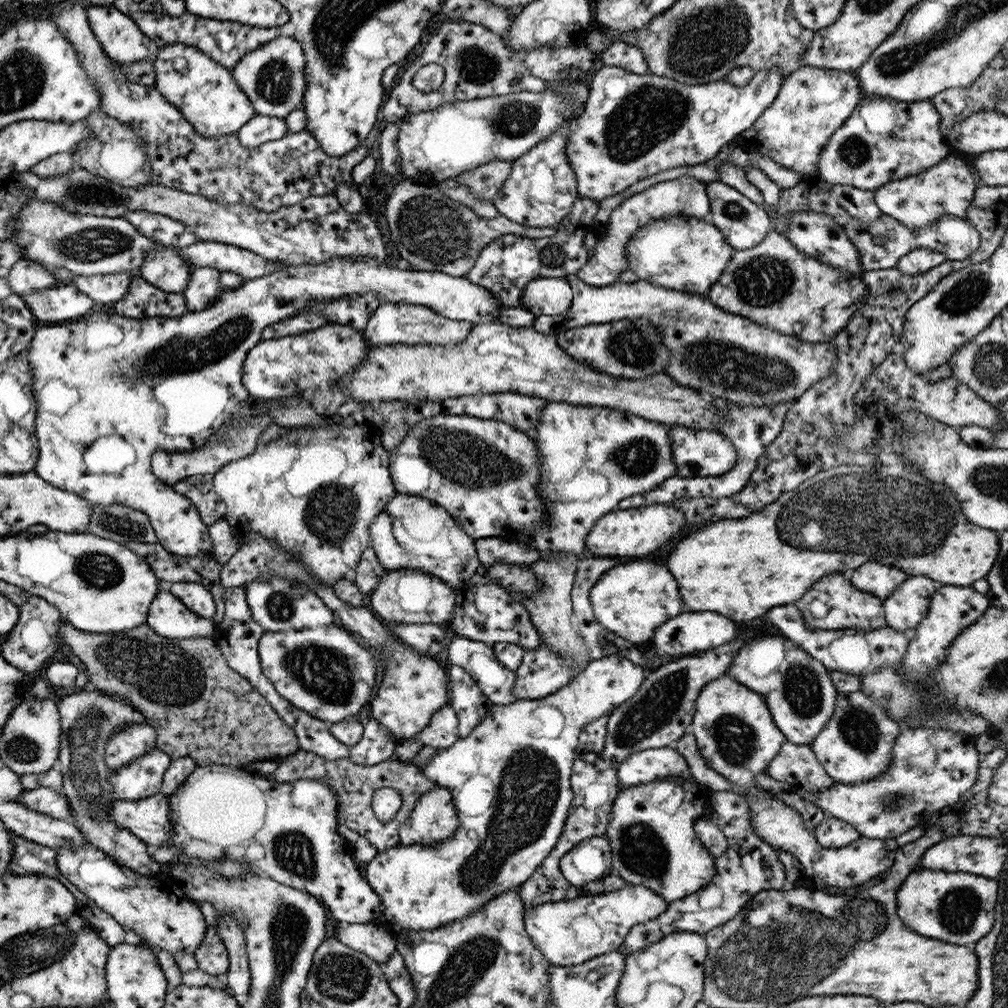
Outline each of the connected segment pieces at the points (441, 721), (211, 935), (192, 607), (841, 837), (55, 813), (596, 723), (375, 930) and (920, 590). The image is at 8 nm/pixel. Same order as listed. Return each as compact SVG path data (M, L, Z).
M447 704L435 711L429 722L416 734L417 739L435 750L449 747L458 737L457 716Z
M206 929L201 944L193 950L193 958L197 967L210 976L226 975L229 967L227 949L221 941L221 935L215 930Z
M192 582L172 583L169 592L177 597L185 605L185 608L193 612L194 615L205 617L212 621L217 620L218 615L215 614L213 597L200 584Z
M825 816L814 831L814 840L825 849L846 846L859 837L860 835L849 823L833 816Z
M41 786L31 790L23 789L17 795L15 803L21 804L27 810L37 811L48 817L72 822L69 801L65 799L65 795L53 788Z
M609 713L601 715L591 721L591 724L585 726L578 734L578 743L575 748L576 758L591 764L593 760L597 760L603 752L603 744L605 744L605 734L607 734L607 720Z
M375 922L339 923L334 938L341 944L372 958L379 964L381 972L384 968L383 962L395 951L395 935Z
M907 576L882 600L884 622L898 632L912 631L927 615L937 584L925 576Z

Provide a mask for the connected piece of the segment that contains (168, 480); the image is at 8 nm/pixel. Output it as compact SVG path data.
M266 415L240 420L238 426L236 420L235 428L228 428L226 434L216 434L213 439L208 439L205 445L183 450L183 454L181 454L180 449L175 449L173 451L155 449L155 451L151 453L150 471L161 482L169 486L187 478L187 476L193 476L193 474L215 474L215 472L221 468L221 465L241 459L257 449L258 438L263 435L263 431L271 422L272 421Z

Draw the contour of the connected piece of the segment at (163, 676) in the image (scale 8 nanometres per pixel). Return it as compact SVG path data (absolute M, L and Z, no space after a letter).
M61 622L56 636L93 672L89 674L90 683L97 691L123 699L143 715L144 722L156 732L155 747L171 759L189 756L197 767L210 764L244 767L255 760L277 762L298 749L295 731L281 721L247 679L228 668L212 638L171 640L158 636L143 622L131 630L103 634L81 632Z

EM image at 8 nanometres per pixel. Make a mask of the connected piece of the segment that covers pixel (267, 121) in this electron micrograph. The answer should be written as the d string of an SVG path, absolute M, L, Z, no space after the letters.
M255 115L235 132L244 148L254 148L263 142L283 138L287 133L285 119L265 115Z

